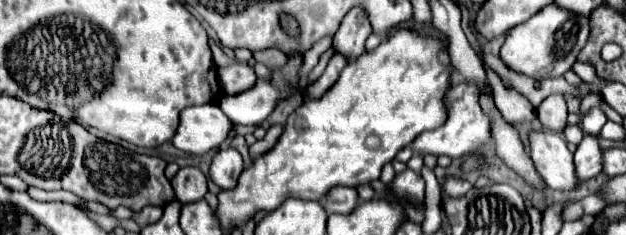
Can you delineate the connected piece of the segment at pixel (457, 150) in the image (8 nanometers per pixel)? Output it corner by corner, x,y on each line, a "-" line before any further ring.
459,80
457,84
453,84
453,88
447,94
447,106
449,106
449,118
447,124
443,124
437,130
429,130
423,132
421,136
417,136
417,140
411,144
413,152
427,156
427,154
435,154
435,156
451,156
451,158
461,158
467,156
475,150
481,150
489,138
491,138
491,118
483,112
481,108
481,98
483,90
469,80

